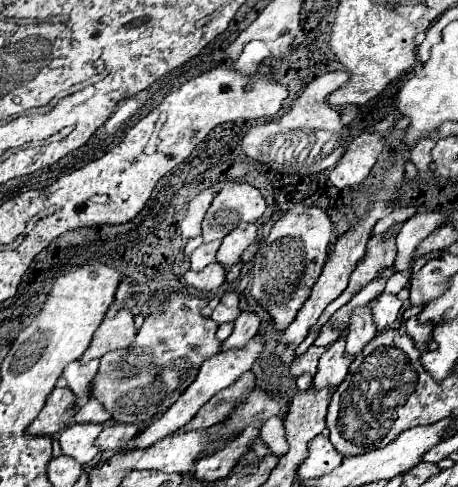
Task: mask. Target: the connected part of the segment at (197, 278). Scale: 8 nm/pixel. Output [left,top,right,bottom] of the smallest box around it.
[184,263,226,291]

